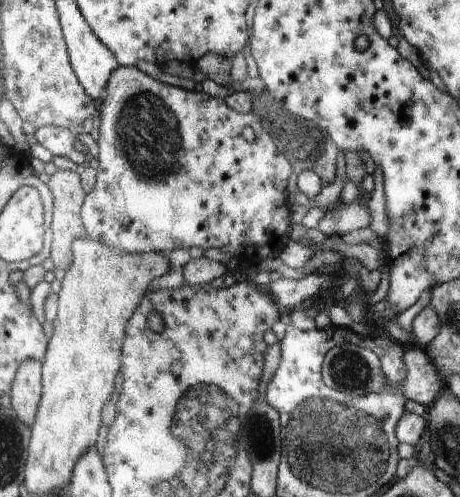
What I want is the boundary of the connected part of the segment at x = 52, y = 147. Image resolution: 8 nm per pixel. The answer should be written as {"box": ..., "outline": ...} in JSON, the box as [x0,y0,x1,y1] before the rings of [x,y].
{"box":[35,126,86,165],"outline":[[[41,126],[35,132],[36,141],[52,156],[66,156],[70,161],[85,165],[86,155],[74,149],[76,137],[68,129],[55,126]]]}

